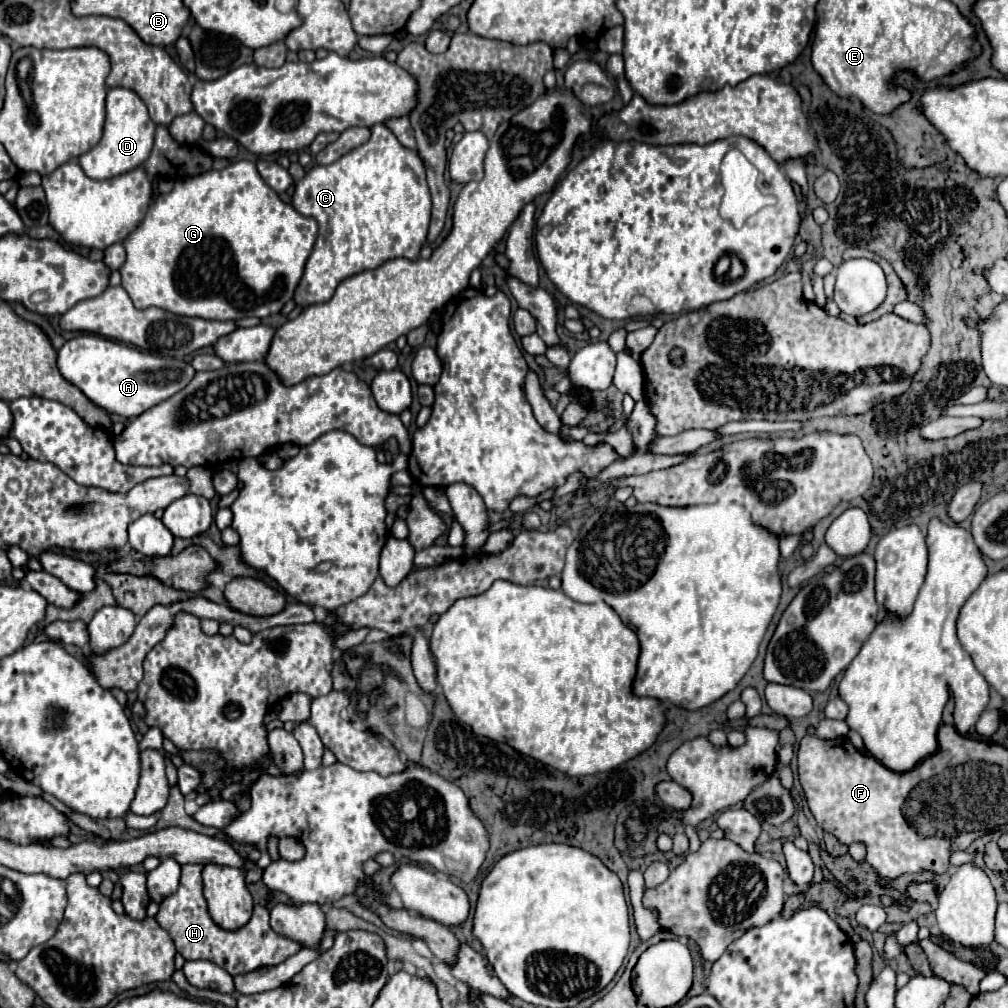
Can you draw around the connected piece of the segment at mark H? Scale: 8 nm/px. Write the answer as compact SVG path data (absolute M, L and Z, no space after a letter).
M184 865L178 891L160 903L160 911L156 915L156 921L160 923L160 927L164 927L170 933L170 937L176 945L176 951L186 961L206 959L206 961L212 961L214 965L222 967L230 975L242 975L242 973L250 973L250 971L256 971L262 967L280 965L290 955L300 951L300 945L296 941L284 939L282 935L276 935L272 931L270 911L262 905L254 907L252 919L240 931L220 929L208 915L206 899L202 895L202 869L204 869L202 865Z

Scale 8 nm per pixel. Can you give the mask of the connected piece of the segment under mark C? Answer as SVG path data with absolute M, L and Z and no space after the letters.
M384 123L372 127L372 137L368 143L346 153L332 165L318 165L310 169L304 179L296 183L292 205L300 215L308 215L318 221L318 237L294 293L296 305L302 307L328 301L340 281L366 269L376 269L386 261L400 257L412 261L418 259L430 223L430 193L424 163L416 151L402 147L396 135Z

